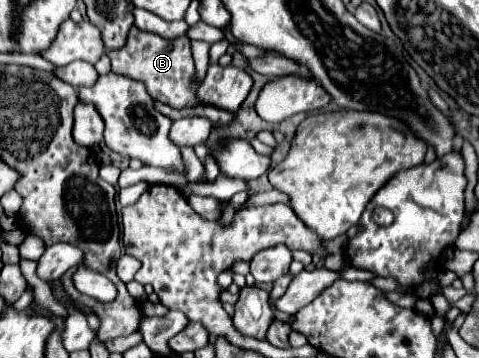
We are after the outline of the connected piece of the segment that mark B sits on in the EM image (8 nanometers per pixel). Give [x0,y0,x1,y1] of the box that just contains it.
[107,27,203,109]

